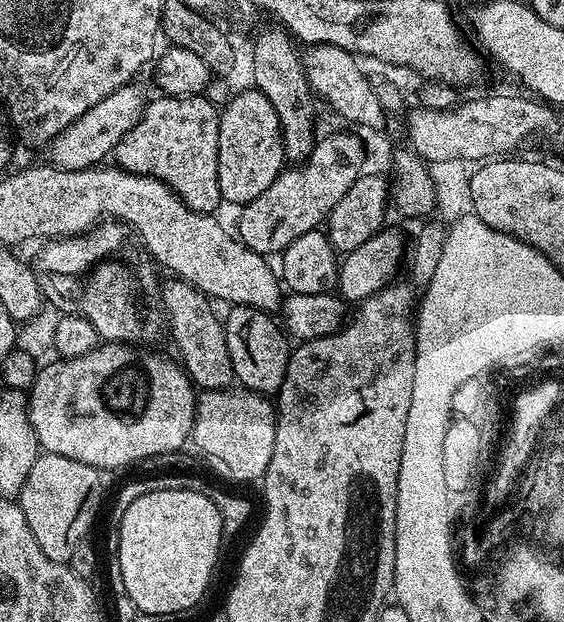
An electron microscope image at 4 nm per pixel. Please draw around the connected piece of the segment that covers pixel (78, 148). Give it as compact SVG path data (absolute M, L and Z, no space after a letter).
M137 85L120 87L115 93L103 97L99 105L91 105L83 117L79 117L63 133L59 133L48 144L48 162L55 167L61 167L64 171L82 171L88 167L96 167L104 164L105 159L116 152L119 141L135 126L145 112L147 95L137 88Z

